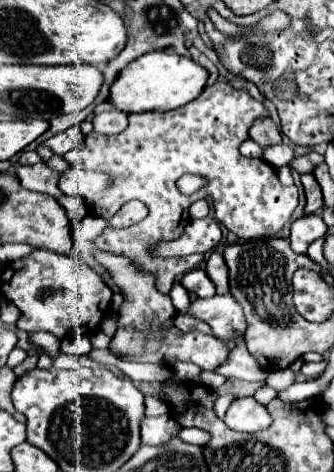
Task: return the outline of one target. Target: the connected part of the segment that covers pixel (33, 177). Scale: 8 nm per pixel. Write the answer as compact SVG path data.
M46 163L36 165L18 165L16 177L22 183L22 187L38 193L46 193L58 199L58 173L46 167Z

